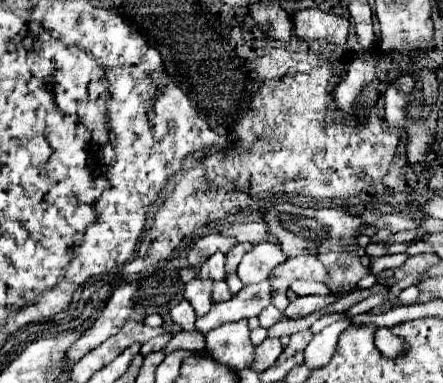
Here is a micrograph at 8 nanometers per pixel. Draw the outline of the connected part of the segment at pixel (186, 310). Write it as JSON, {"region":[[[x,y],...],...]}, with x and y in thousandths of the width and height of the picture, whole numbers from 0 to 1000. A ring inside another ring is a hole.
{"region":[[[409,783],[404,794],[395,794],[381,820],[386,820],[391,841],[404,846],[413,862],[436,862],[440,856],[440,830],[445,825],[440,825],[436,799],[422,783]]]}

